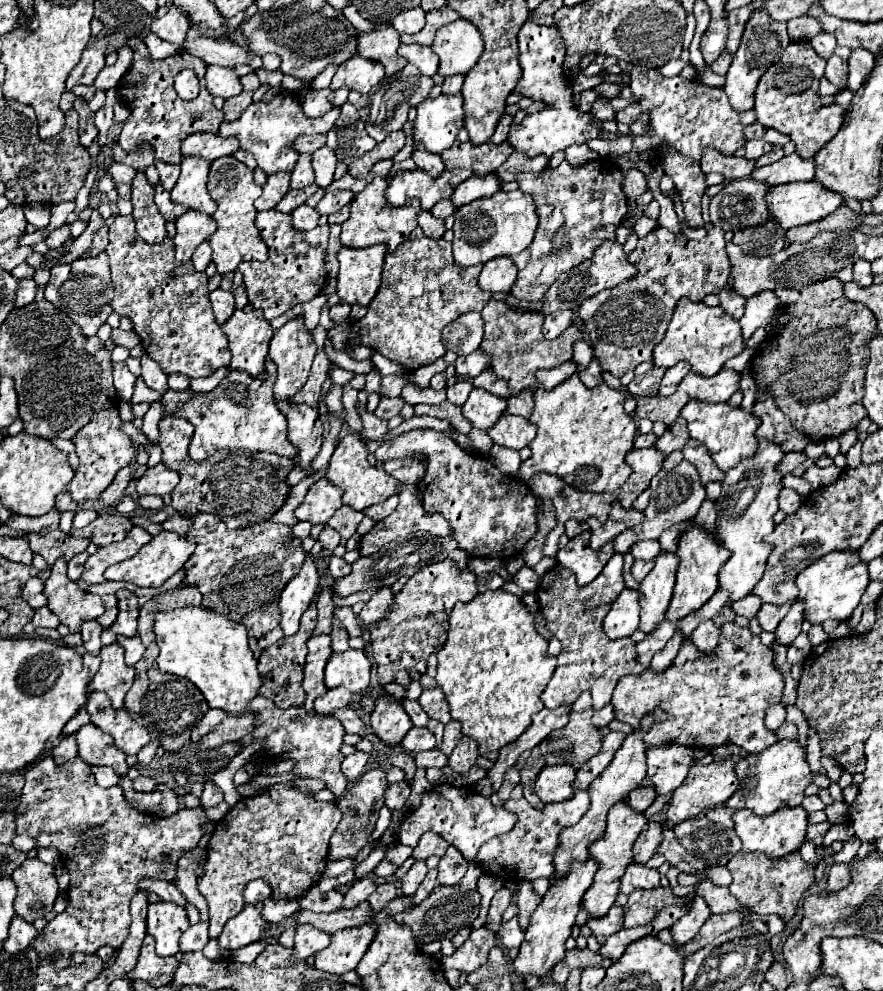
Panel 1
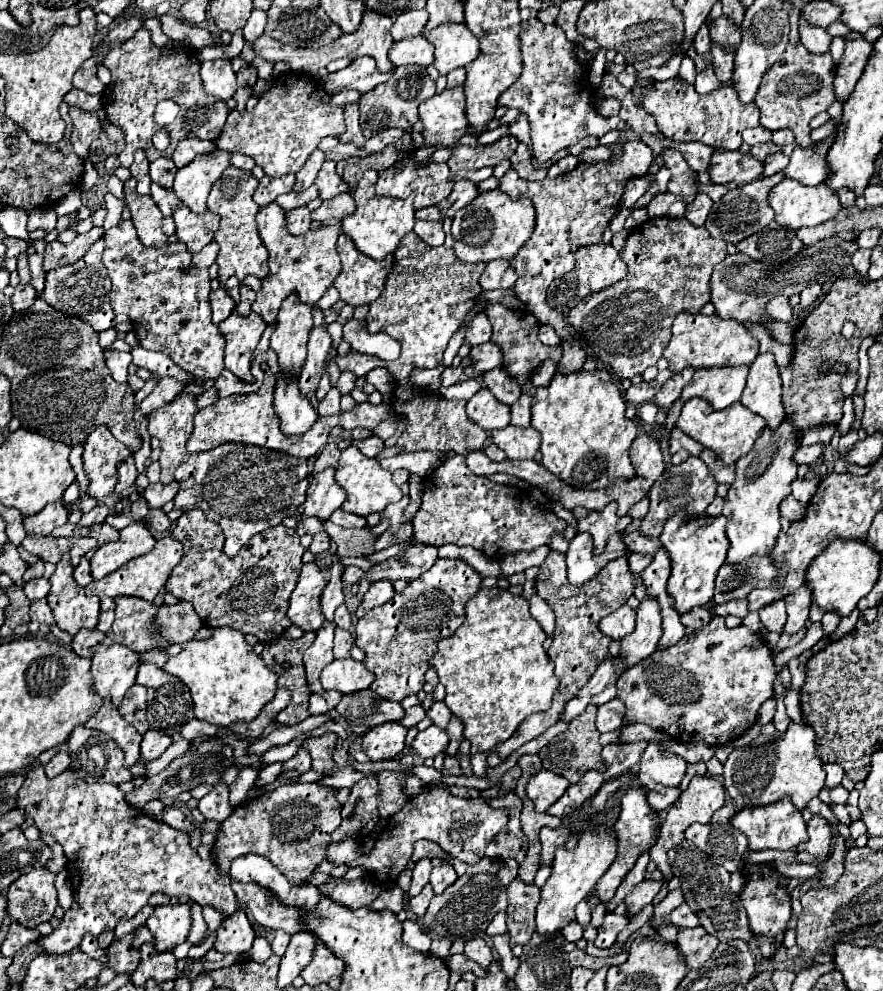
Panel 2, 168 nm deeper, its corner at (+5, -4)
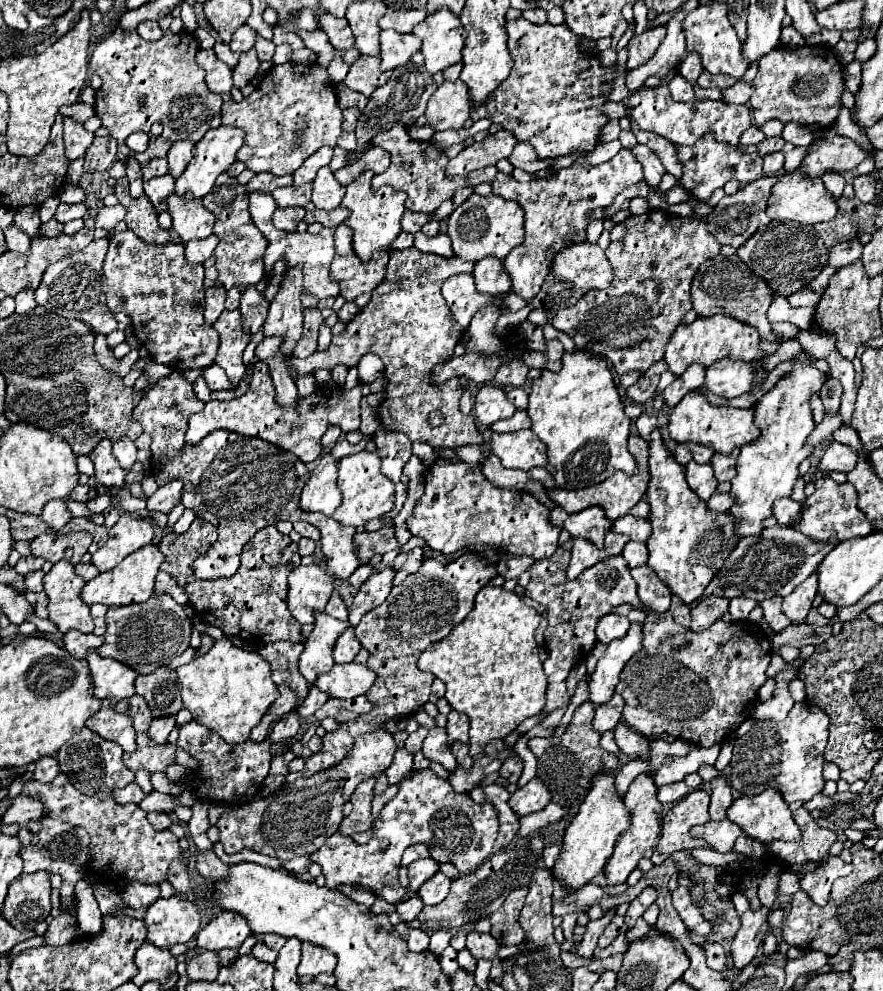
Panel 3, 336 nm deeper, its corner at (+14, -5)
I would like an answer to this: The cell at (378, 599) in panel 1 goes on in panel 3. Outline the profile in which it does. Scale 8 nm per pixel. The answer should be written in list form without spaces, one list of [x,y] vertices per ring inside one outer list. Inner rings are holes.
[[[388,563],[384,569],[380,569],[378,573],[374,573],[358,591],[358,595],[354,597],[352,605],[348,607],[350,611],[350,625],[356,627],[362,619],[364,613],[368,613],[370,609],[378,607],[386,595],[390,593],[392,589],[392,581],[394,581],[394,575],[396,575],[396,569],[394,569],[394,563]]]

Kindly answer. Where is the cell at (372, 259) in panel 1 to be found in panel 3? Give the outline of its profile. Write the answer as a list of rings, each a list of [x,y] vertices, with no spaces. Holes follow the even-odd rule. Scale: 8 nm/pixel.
[[[338,225],[336,239],[336,255],[332,261],[330,277],[340,283],[340,295],[346,301],[354,301],[358,295],[374,291],[386,275],[388,251],[376,251],[370,261],[360,261],[352,249],[352,231],[346,225]]]

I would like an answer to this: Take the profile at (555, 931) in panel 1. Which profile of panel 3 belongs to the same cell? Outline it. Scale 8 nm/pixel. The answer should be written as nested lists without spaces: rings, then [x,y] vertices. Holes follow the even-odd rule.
[[[598,773],[592,779],[592,789],[580,803],[574,821],[566,829],[560,861],[552,871],[554,871],[554,879],[560,881],[570,891],[580,889],[604,869],[604,865],[612,857],[618,835],[626,827],[630,827],[630,811],[626,809],[624,799],[618,797],[618,791],[614,787],[614,777],[616,777],[614,773]]]

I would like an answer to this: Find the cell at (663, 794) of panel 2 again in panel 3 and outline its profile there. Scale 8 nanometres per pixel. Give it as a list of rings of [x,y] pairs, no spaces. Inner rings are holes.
[[[680,781],[680,783],[672,783],[672,785],[662,785],[658,789],[658,801],[664,805],[664,807],[670,807],[674,803],[678,803],[680,799],[684,799],[686,795],[690,793],[690,787]]]

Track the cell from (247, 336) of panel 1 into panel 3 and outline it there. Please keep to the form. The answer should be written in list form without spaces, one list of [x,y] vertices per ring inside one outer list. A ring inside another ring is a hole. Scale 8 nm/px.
[[[238,309],[222,311],[214,327],[220,333],[220,349],[216,355],[216,365],[220,365],[226,371],[230,383],[236,387],[246,373],[246,367],[242,363],[242,353],[250,341],[250,335],[244,333],[242,329],[242,319]]]

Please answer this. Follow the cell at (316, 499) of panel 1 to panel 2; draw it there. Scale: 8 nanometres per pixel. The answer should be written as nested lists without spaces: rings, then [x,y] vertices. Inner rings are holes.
[[[327,468],[323,472],[319,472],[317,476],[313,476],[313,480],[307,488],[307,498],[297,508],[299,516],[315,516],[319,520],[329,520],[333,510],[337,510],[343,504],[345,492],[343,492],[343,488],[339,488],[335,484],[333,474],[335,474],[335,470]]]

